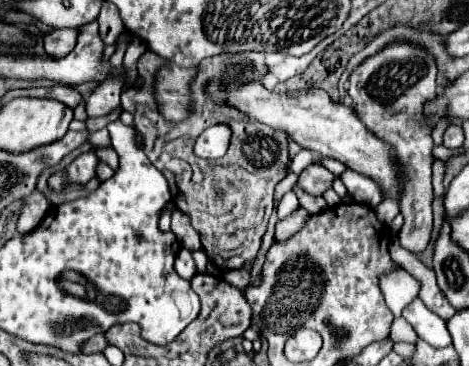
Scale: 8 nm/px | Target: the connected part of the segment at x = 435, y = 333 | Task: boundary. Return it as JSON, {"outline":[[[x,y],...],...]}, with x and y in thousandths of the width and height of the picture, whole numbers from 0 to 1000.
{"outline":[[[893,811],[859,844],[859,866],[881,888],[885,910],[898,926],[906,926],[915,943],[953,948],[962,937],[949,877],[932,866],[923,850],[915,850]]]}

